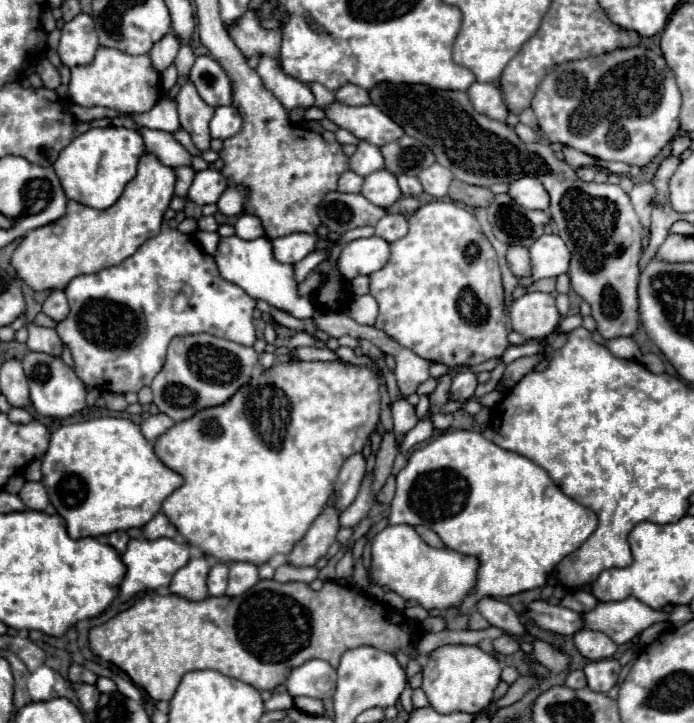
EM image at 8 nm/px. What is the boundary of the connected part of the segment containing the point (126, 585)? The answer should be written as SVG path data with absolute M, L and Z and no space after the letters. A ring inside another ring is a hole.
M130 539L126 553L122 555L122 563L126 565L126 575L120 583L120 597L126 601L136 593L142 593L146 589L154 591L158 587L168 587L172 581L172 575L184 567L184 563L188 563L190 559L190 545L176 541L176 539L156 539L156 541L148 541L148 539Z

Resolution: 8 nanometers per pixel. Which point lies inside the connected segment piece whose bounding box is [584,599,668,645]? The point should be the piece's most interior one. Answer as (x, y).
(622, 620)

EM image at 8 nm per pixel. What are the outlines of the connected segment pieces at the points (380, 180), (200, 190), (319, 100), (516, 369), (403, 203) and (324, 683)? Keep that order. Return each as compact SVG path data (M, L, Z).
M386 169L368 175L364 179L364 185L362 185L360 193L370 203L374 203L378 207L384 207L384 209L388 209L394 201L398 201L402 197L402 191L400 191L400 187L396 183L396 175L392 175Z
M204 169L196 173L194 183L188 191L188 199L192 199L198 205L216 203L226 187L228 187L228 181L224 179L224 175L220 175L218 169Z
M312 83L312 85L308 85L308 87L312 89L312 93L314 93L314 97L316 97L316 107L326 109L326 107L332 103L334 93L328 91L324 85L320 85L320 83Z
M538 353L534 357L522 357L522 359L516 359L514 363L506 365L506 371L504 371L504 377L502 377L502 383L506 385L506 389L512 389L526 373L532 371L532 367L538 365L538 361L542 359L544 355Z
M402 197L402 199L398 201L398 205L400 205L400 211L402 211L406 217L410 217L410 215L420 207L420 203L418 203L416 197Z
M310 659L308 663L290 671L286 689L292 697L306 695L316 699L330 699L336 689L336 671L320 659Z

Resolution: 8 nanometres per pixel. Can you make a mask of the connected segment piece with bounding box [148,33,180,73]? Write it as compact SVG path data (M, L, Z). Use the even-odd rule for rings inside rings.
M172 33L164 35L164 39L160 39L160 43L156 43L156 47L152 47L152 51L148 53L156 71L162 73L168 65L172 65L178 49L180 49L180 41L176 39L176 35Z

